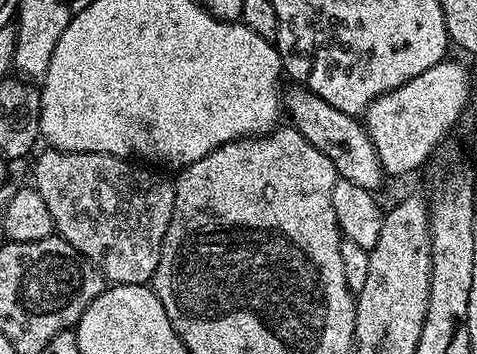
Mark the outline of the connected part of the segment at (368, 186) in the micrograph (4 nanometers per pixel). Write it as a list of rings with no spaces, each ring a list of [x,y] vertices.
[[[292,85],[283,92],[282,107],[290,118],[291,126],[296,128],[314,149],[326,153],[334,165],[337,176],[346,181],[354,181],[354,185],[362,185],[362,189],[379,192],[380,182],[386,179],[384,167],[380,164],[378,153],[368,136],[368,128],[357,116],[342,113],[342,109],[334,109],[334,105],[326,105],[322,97],[310,93],[299,85]]]

